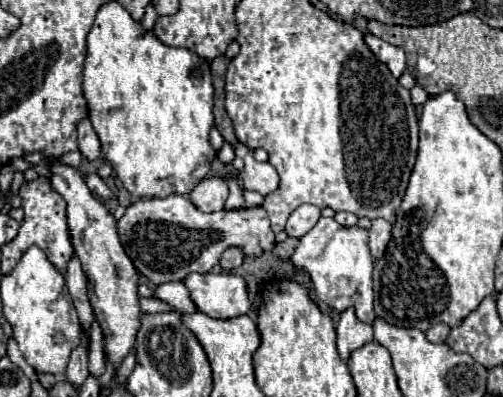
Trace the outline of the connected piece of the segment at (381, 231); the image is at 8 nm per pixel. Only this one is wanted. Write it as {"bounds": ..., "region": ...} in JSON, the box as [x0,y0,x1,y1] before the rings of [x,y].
{"bounds":[370,219,392,259],"region":[[[374,219],[370,227],[370,251],[374,259],[380,259],[386,251],[386,245],[390,241],[390,229],[392,225],[386,219]]]}

